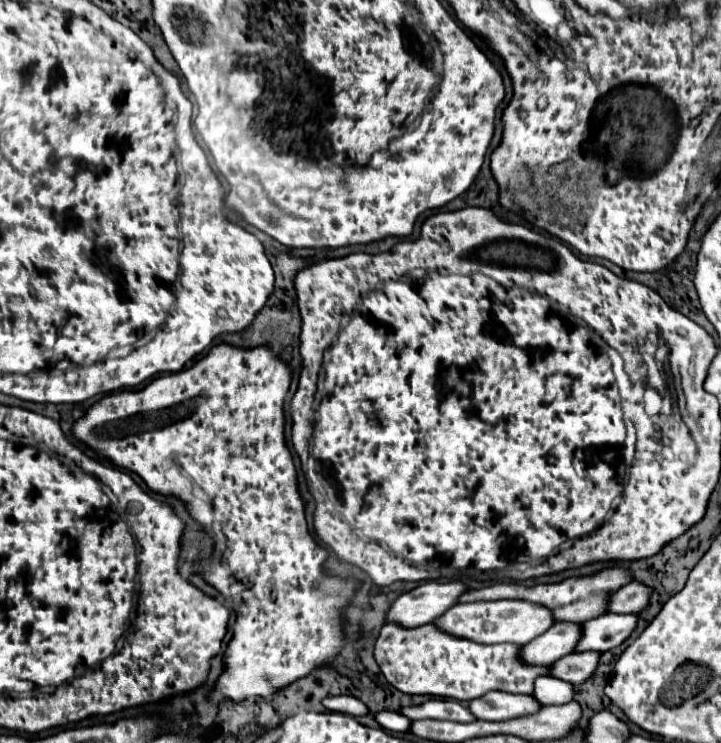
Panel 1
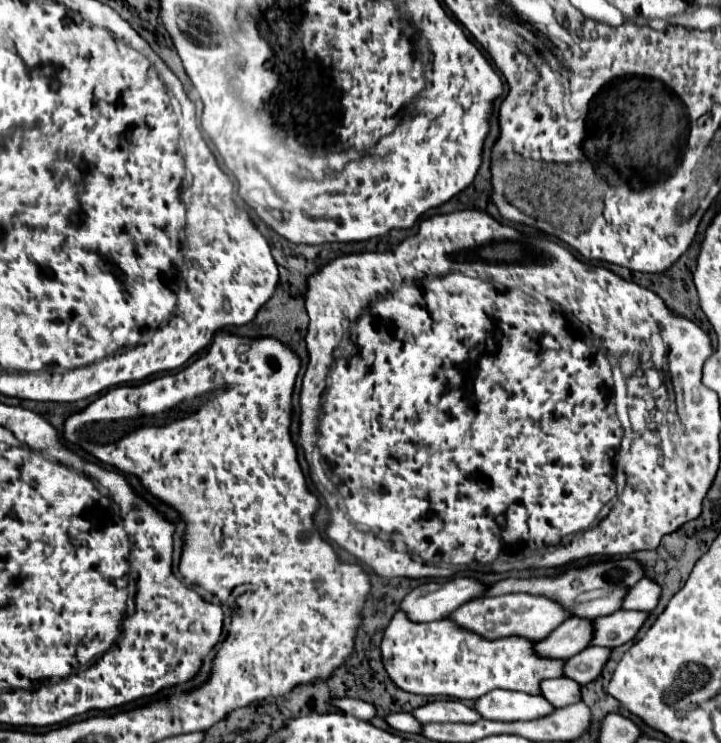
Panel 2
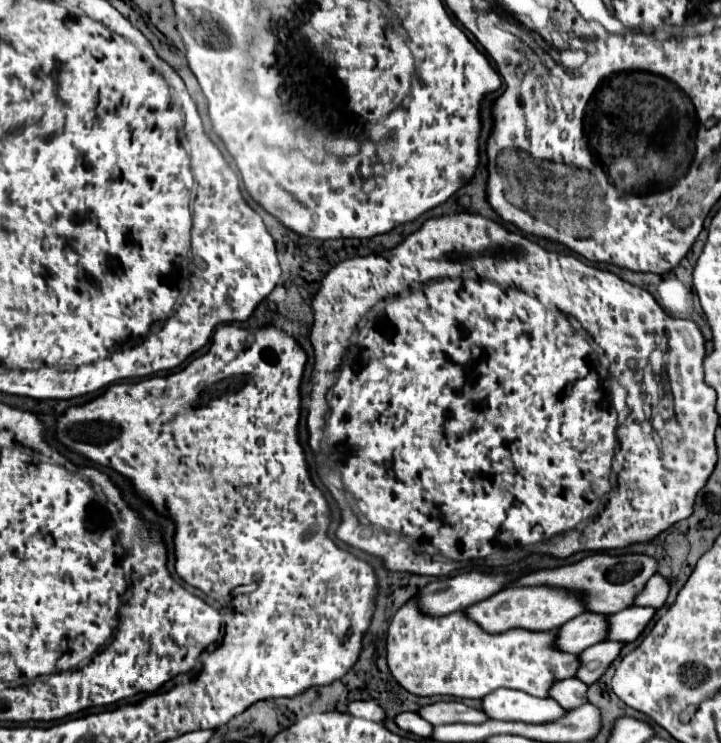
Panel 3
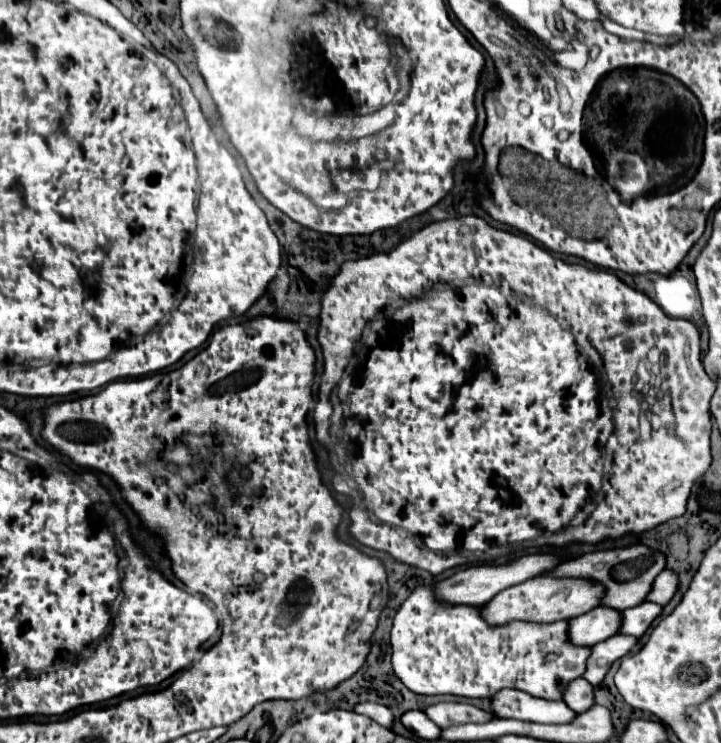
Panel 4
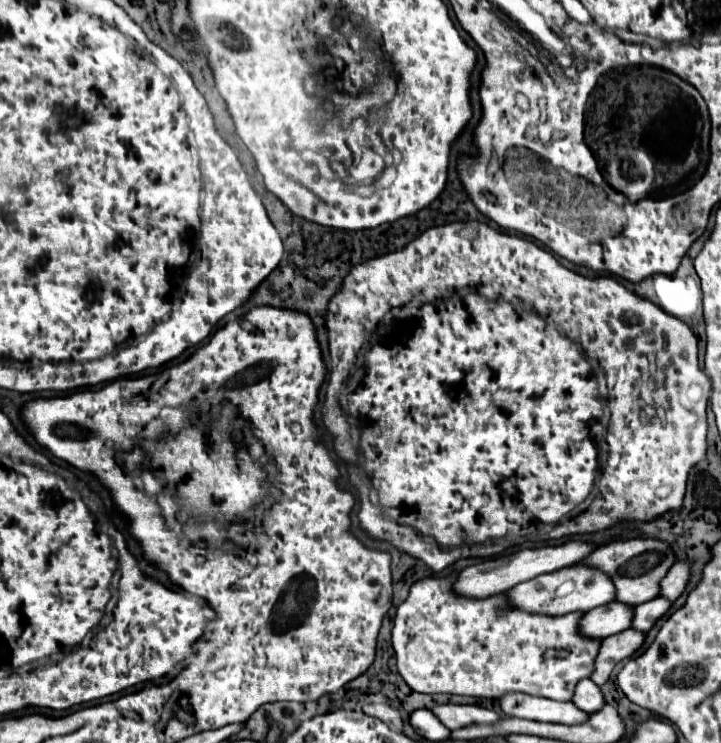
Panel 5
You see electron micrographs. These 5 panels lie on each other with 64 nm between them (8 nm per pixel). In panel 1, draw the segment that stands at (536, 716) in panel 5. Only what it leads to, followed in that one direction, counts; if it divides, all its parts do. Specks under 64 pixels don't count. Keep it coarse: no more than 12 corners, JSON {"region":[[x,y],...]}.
{"region":[[488,692],[470,702],[480,720],[528,716],[542,706],[534,696]]}

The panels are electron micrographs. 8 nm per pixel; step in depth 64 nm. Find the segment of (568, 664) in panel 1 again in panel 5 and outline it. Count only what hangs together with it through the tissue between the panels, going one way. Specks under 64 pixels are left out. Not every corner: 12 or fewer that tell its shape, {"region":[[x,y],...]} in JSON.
{"region":[[632,628],[604,638],[592,680],[608,682],[614,666],[644,644]]}

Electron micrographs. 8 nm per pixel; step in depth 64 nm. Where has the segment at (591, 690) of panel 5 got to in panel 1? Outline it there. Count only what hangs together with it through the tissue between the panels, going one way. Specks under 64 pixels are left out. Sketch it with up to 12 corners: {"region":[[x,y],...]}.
{"region":[[554,676],[534,682],[540,704],[568,704],[574,686]]}

